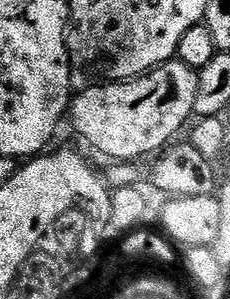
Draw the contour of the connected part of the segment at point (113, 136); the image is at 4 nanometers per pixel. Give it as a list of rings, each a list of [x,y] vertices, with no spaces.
[[[173,59],[134,80],[103,82],[84,92],[76,91],[69,109],[76,134],[111,162],[142,160],[162,151],[194,115],[199,75],[181,61]]]

